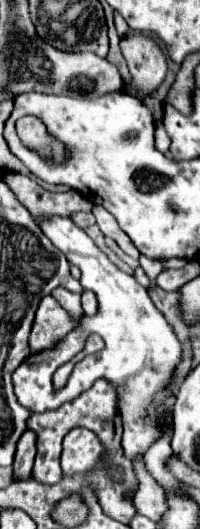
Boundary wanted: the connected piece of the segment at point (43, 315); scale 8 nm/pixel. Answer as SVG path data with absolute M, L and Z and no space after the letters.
M53 296L43 298L35 314L33 330L29 334L31 354L53 350L59 344L59 338L65 338L69 332L77 330L79 324L81 320L73 318L67 310L63 310Z

